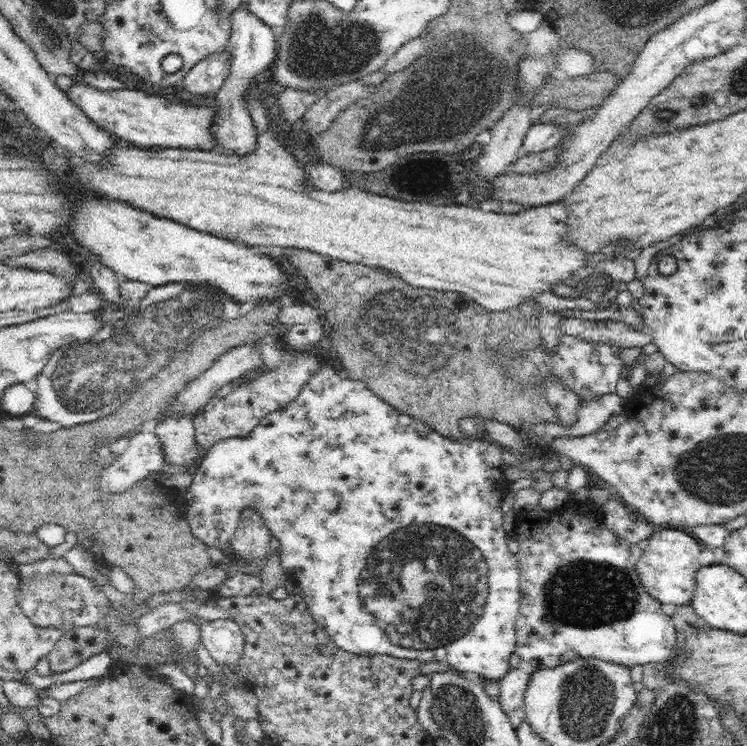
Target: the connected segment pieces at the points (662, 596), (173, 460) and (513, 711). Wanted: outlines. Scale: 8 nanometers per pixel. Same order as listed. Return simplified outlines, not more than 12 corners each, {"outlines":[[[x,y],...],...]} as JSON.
{"outlines":[[[681,528],[656,532],[637,562],[661,604],[695,594],[700,542]],[[190,415],[155,428],[164,468],[196,467]],[[523,665],[499,681],[498,704],[514,730],[524,722],[521,693]]]}

